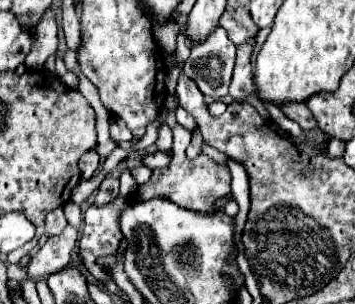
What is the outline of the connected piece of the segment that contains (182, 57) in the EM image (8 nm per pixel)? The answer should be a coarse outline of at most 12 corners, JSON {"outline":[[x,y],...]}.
{"outline":[[183,32],[177,36],[175,56],[179,62],[185,62],[190,55]]}

